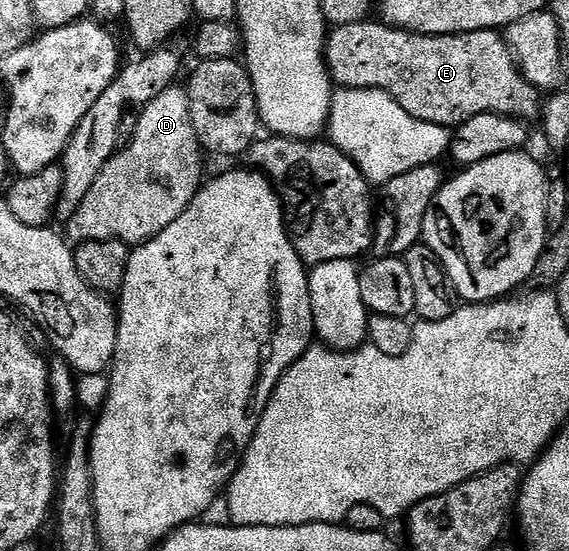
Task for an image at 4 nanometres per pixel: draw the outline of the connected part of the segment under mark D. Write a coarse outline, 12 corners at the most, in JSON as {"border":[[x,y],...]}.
{"border":[[178,84],[141,107],[131,142],[64,230],[133,248],[202,189]]}

